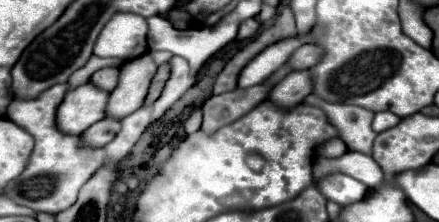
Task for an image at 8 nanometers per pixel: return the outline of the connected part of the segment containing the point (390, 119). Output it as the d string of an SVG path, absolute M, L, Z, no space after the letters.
M382 111L375 114L372 128L376 130L376 132L384 132L386 128L388 128L388 124L390 126L394 126L394 124L398 124L402 118L398 118L396 114L392 114L390 111Z

